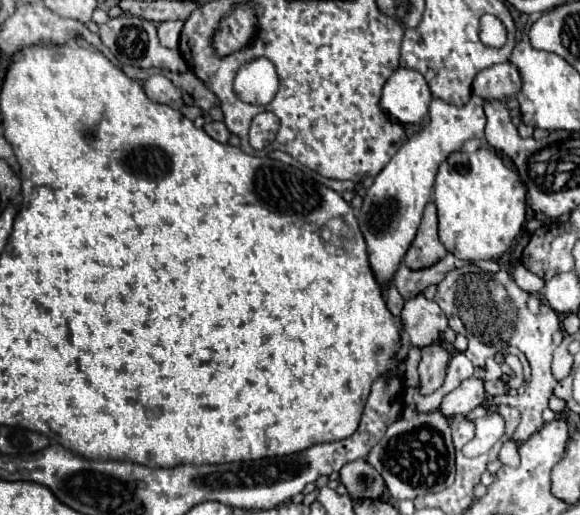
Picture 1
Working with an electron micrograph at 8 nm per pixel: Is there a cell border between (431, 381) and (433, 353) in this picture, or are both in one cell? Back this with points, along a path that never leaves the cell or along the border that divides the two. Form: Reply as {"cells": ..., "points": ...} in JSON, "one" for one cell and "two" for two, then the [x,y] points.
{"cells":"one","points":[[435,368]]}

